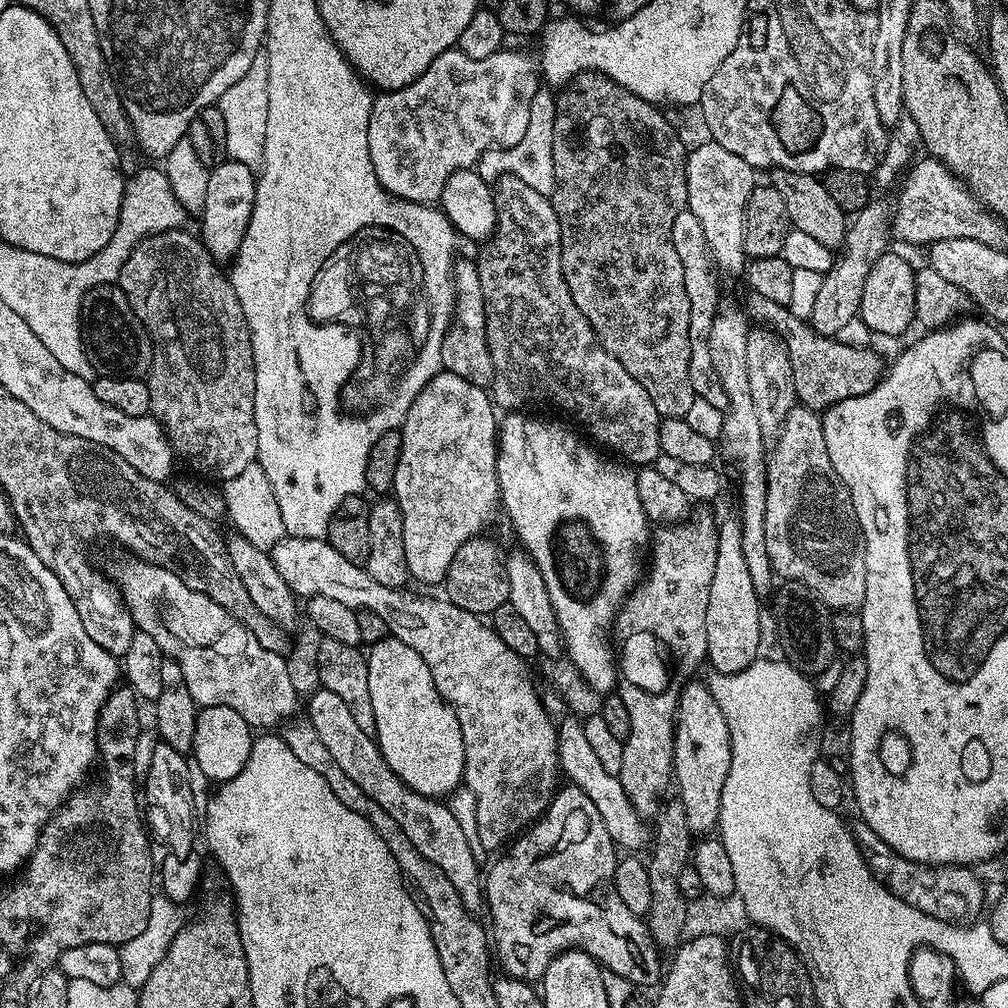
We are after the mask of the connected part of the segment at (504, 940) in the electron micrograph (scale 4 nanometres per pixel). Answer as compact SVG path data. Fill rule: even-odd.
M566 786L566 787L563 787L563 788L562 788L562 789L559 789L559 790L558 790L558 791L557 791L557 793L556 793L556 796L555 796L555 798L554 798L554 799L553 799L553 800L552 800L552 802L551 802L551 806L549 806L549 807L548 807L548 808L547 808L547 810L546 810L546 811L545 811L545 812L544 812L544 815L543 815L543 816L541 816L541 817L540 817L540 818L539 818L539 820L537 820L537 821L536 821L536 823L534 823L534 824L533 824L533 825L532 825L532 827L531 827L531 828L529 828L529 829L527 829L527 831L525 831L525 832L524 832L524 833L523 833L523 834L521 834L521 835L519 835L519 836L517 836L517 837L516 837L516 839L515 839L515 840L513 840L513 841L511 841L511 844L510 844L510 847L509 847L509 848L508 848L508 849L507 849L507 851L505 851L505 852L504 852L504 853L503 853L503 855L504 855L504 854L505 854L505 856L504 856L504 857L502 857L502 858L501 858L501 860L496 860L496 861L494 861L494 862L493 862L493 864L492 864L492 869L490 869L490 870L489 870L489 872L488 872L488 869L487 869L487 872L486 872L486 879L485 879L485 880L484 880L484 881L483 881L483 884L482 884L482 891L483 891L483 893L484 893L484 895L485 895L485 897L486 897L486 912L487 912L487 908L488 908L488 912L489 912L489 914L490 914L490 915L492 915L492 928L491 928L491 924L490 924L490 936L491 936L491 939L492 939L492 940L493 940L493 941L494 941L494 956L495 956L495 959L496 959L496 956L497 956L497 958L498 958L498 959L500 959L500 964L501 964L501 966L502 966L502 967L504 967L504 968L501 968L501 969L504 969L504 970L508 970L508 969L511 969L511 968L508 968L508 967L510 967L510 966L511 966L511 964L512 964L512 960L513 960L513 962L514 962L514 963L516 963L516 969L511 969L511 972L510 972L510 974L511 974L511 976L512 976L512 977L514 977L514 978L515 978L515 980L527 980L527 981L529 981L529 982L536 982L536 981L539 981L539 980L540 980L540 979L541 979L541 976L542 976L542 972L541 972L541 969L546 969L546 968L547 968L547 967L548 967L548 966L550 966L550 964L551 964L551 962L552 962L552 960L553 960L553 959L555 959L555 957L556 957L556 956L557 956L557 955L559 955L559 954L560 954L560 953L563 953L563 952L567 952L567 950L568 950L568 949L583 949L583 952L585 952L585 953L586 953L586 954L588 954L588 955L590 955L590 956L592 956L592 957L593 957L593 959L595 959L595 960L596 960L596 961L599 961L599 963L600 963L600 964L601 964L601 965L603 965L603 967L604 967L604 968L605 968L605 969L607 969L607 971L610 971L610 972L613 972L613 973L614 973L614 974L618 974L618 975L619 975L619 976L621 976L621 977L622 977L622 978L626 978L626 979L627 979L627 980L628 980L628 981L629 981L629 982L630 982L630 983L632 983L632 985L633 985L633 986L640 986L640 984L653 984L653 986L656 986L656 985L659 985L659 984L660 984L660 983L661 983L661 980L662 980L662 968L661 968L661 972L660 972L660 956L662 956L662 952L661 952L661 949L659 949L659 948L657 948L657 947L656 947L656 944L655 944L655 943L654 943L654 942L653 942L653 940L652 940L652 935L650 935L650 934L649 934L649 933L648 933L648 925L647 925L647 923L645 923L645 921L644 921L644 920L643 920L643 919L641 919L641 917L639 917L639 916L635 916L635 915L634 915L634 913L632 913L632 912L631 912L631 911L630 911L630 910L626 910L626 909L625 909L625 908L624 908L624 907L623 907L623 906L622 906L622 898L618 898L618 894L617 894L617 893L616 893L616 892L614 892L614 891L612 891L612 879L613 879L613 878L614 878L614 870L615 870L615 869L616 869L616 861L617 861L617 859L618 859L618 849L617 849L617 847L616 847L616 845L615 845L615 844L613 844L613 843L612 843L612 839L611 839L611 838L610 838L610 834L606 834L606 826L604 826L604 825L602 825L602 820L601 820L601 814L600 814L600 813L599 813L599 812L598 812L598 811L597 811L597 810L596 810L596 809L595 809L595 808L594 808L594 802L591 802L591 800L590 800L590 798L587 798L587 796L586 796L586 794L583 794L583 793L582 793L582 792L581 792L581 791L580 791L580 790L578 790L578 789L577 789L577 788L573 788L573 787L571 787L571 786ZM532 956L540 956L540 964L539 964L539 967L540 967L540 968L541 968L541 969L540 969L540 968L539 968L539 967L538 967L538 968L537 968L537 969L536 969L536 968L532 968L532 964L531 964L531 960L532 960Z

